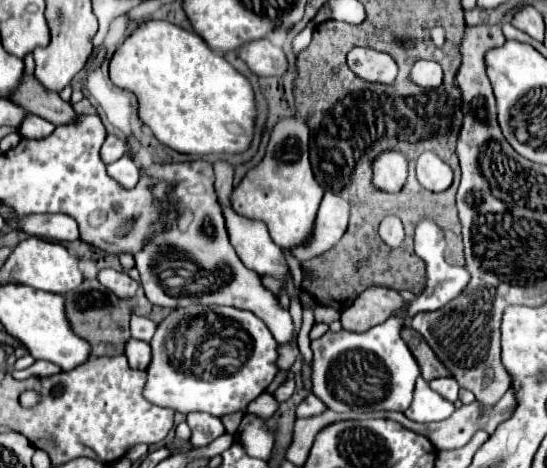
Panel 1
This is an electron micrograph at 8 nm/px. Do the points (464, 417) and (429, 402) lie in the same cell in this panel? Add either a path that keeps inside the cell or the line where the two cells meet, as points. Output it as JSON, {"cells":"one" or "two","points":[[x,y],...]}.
{"cells":"two","points":[[405,412],[406,417],[412,421],[433,423],[448,419],[455,409]]}

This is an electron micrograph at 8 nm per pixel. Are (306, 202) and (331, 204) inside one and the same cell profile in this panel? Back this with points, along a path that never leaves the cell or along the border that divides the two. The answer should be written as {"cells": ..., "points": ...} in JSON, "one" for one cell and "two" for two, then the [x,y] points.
{"cells":"two","points":[[291,250],[292,247],[303,246],[311,238],[316,213],[322,202],[325,190]]}

